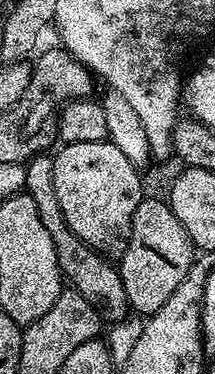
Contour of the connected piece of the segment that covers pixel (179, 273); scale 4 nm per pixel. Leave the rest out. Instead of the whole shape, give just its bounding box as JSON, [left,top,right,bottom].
[118,198,194,317]

